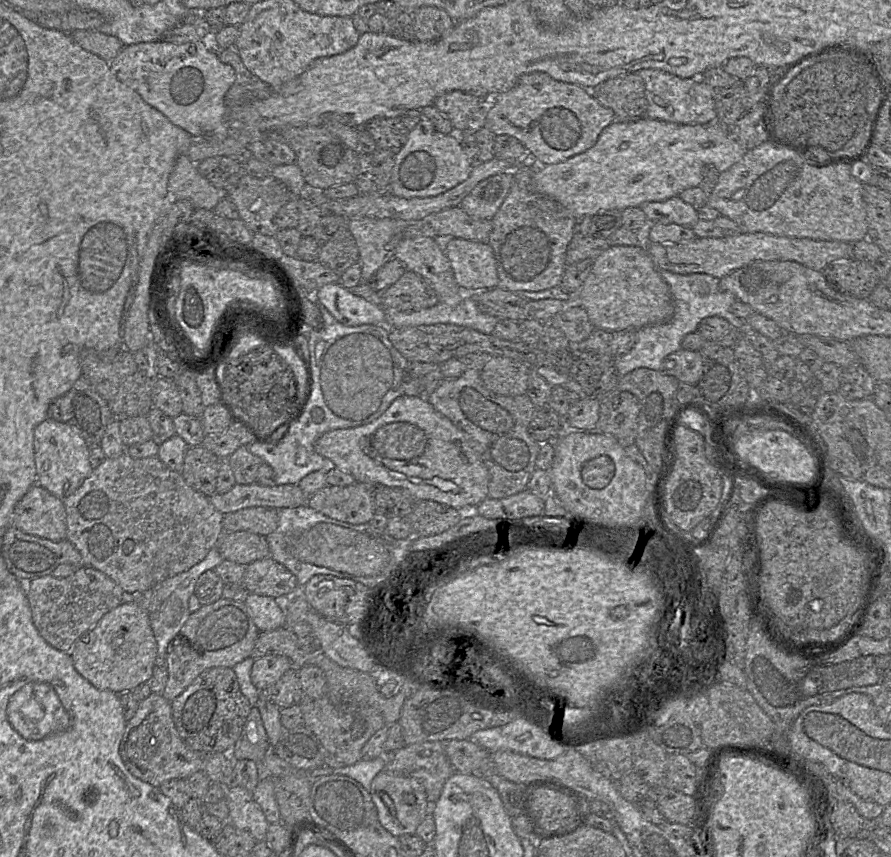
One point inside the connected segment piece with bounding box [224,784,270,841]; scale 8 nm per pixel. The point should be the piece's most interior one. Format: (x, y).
(244, 813)

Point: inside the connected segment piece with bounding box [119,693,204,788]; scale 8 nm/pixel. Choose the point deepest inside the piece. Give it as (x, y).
(151, 749)

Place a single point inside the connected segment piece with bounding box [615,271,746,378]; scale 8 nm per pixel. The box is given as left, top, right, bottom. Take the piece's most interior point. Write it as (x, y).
(654, 343)

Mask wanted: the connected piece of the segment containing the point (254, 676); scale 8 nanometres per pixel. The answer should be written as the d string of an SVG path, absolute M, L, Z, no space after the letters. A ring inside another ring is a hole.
M263 656L255 659L252 665L251 682L259 691L264 691L276 683L291 668L293 668L292 663L286 656Z

